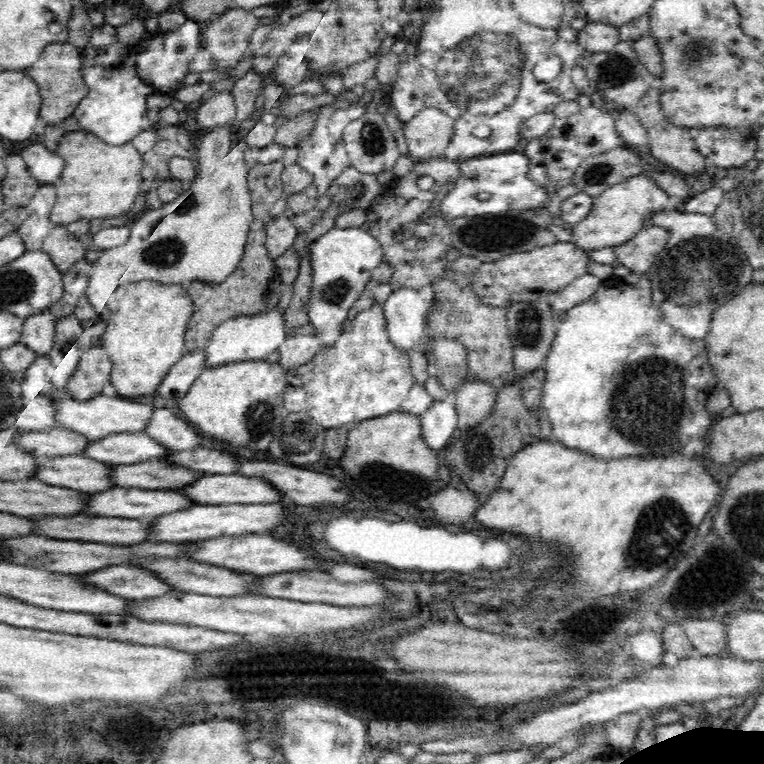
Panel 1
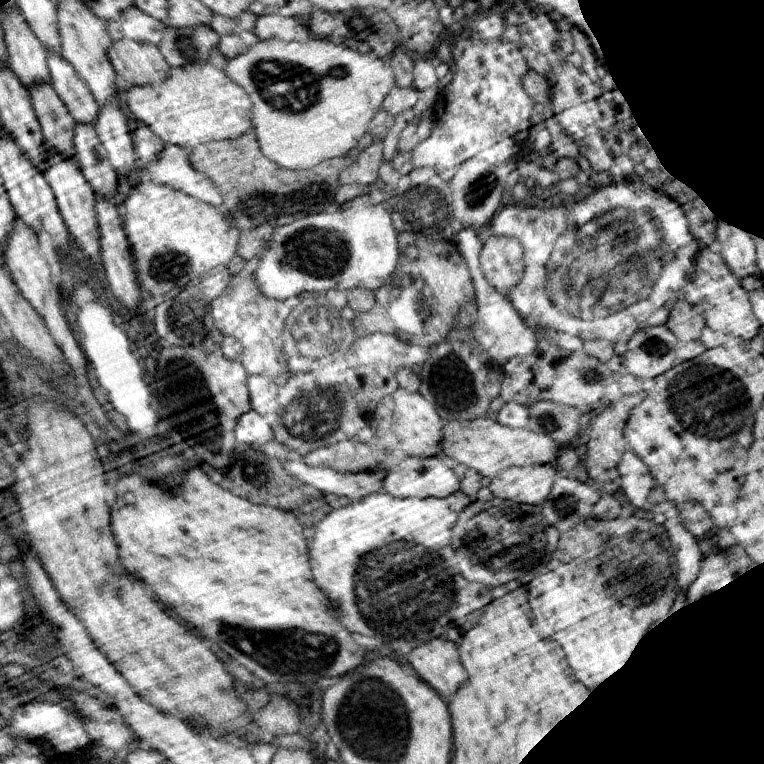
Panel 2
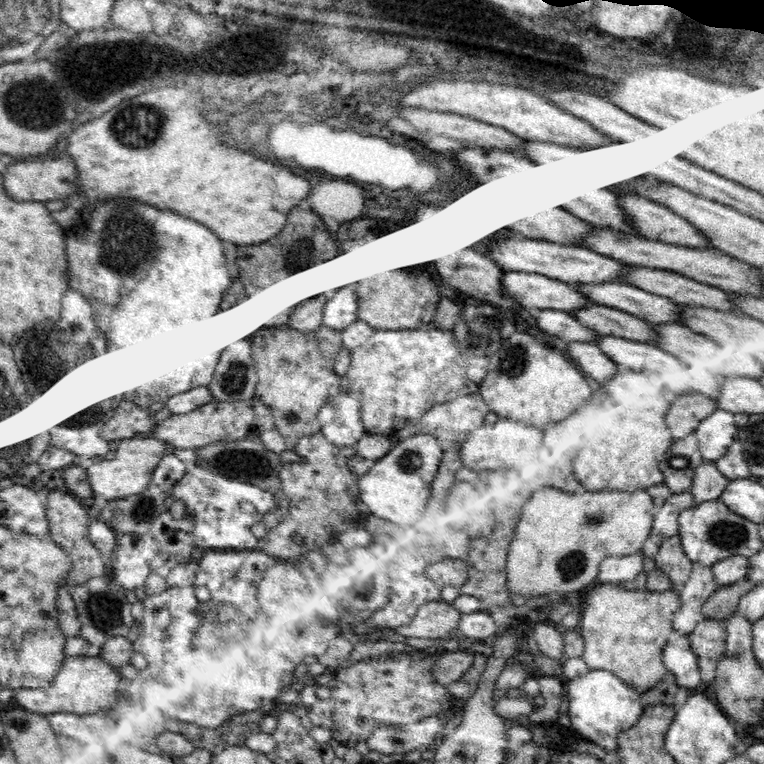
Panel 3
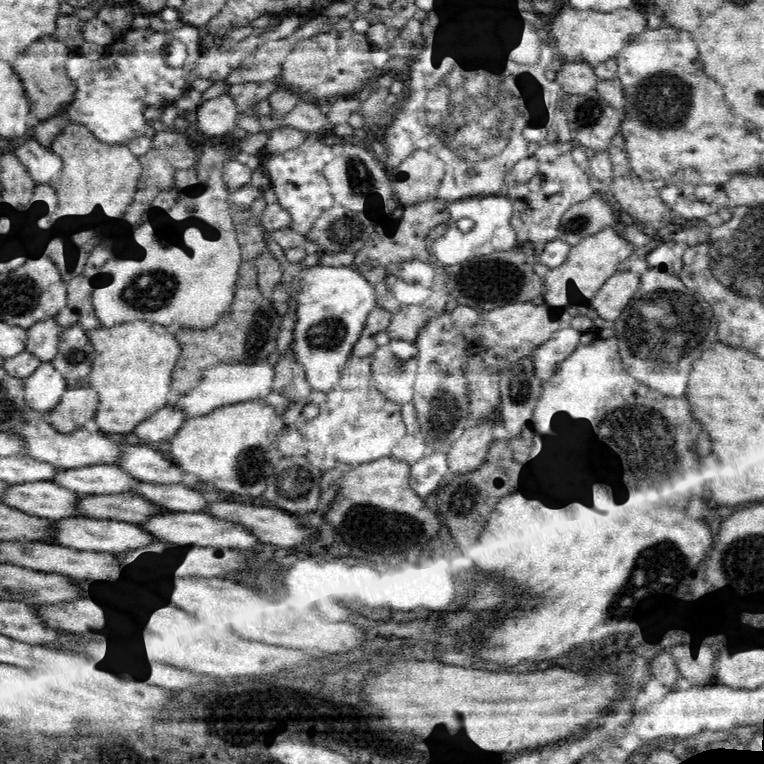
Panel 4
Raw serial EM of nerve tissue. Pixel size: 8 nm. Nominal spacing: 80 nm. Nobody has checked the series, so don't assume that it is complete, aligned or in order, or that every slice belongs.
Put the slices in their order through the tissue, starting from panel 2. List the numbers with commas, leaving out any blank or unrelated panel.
2, 4, 1, 3

